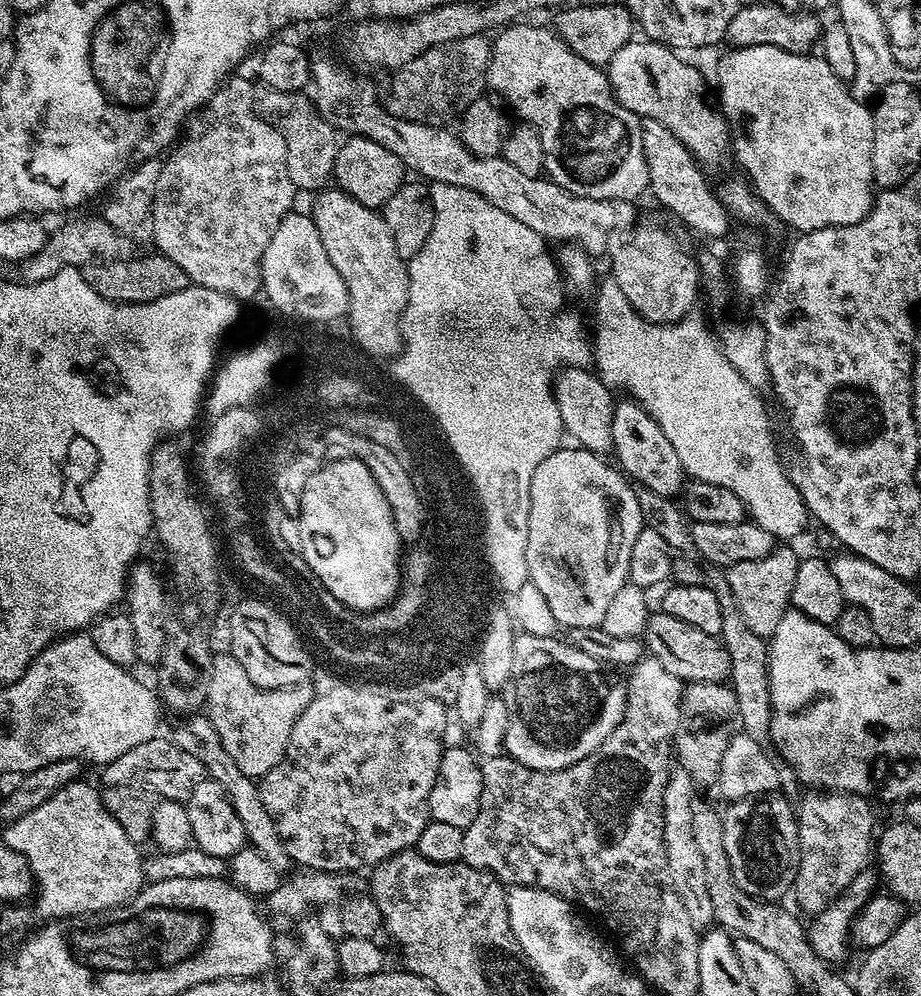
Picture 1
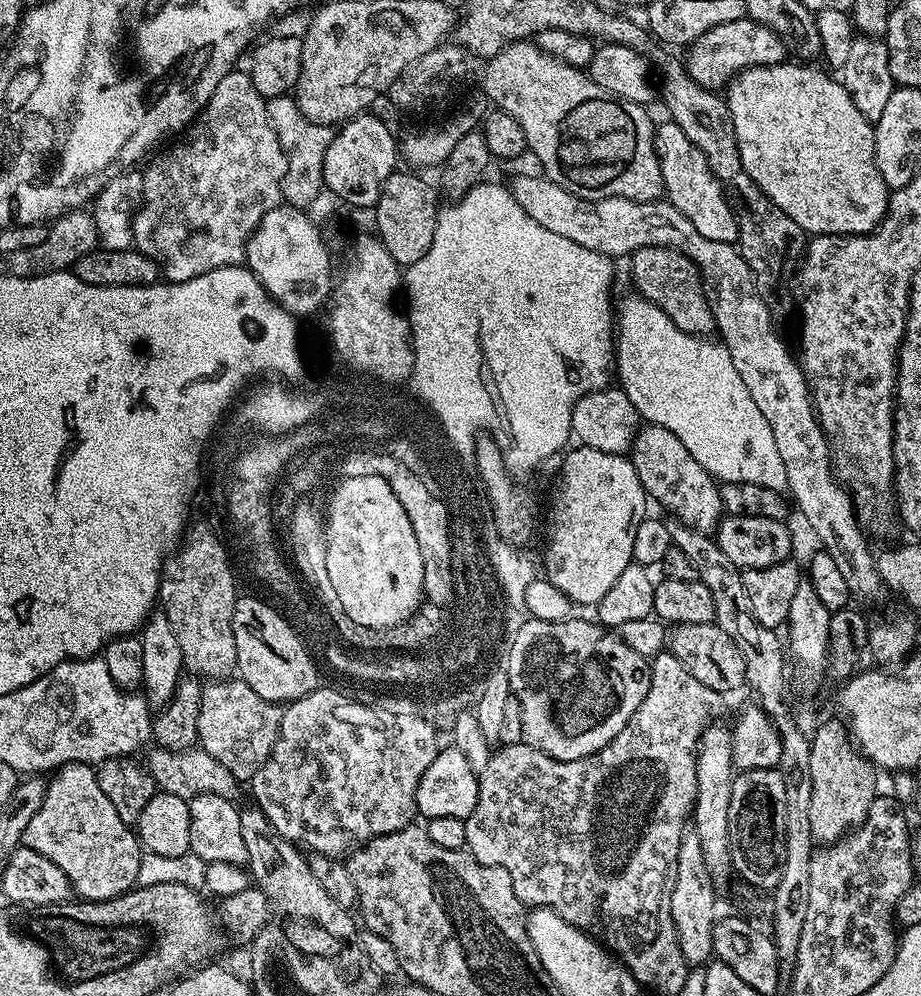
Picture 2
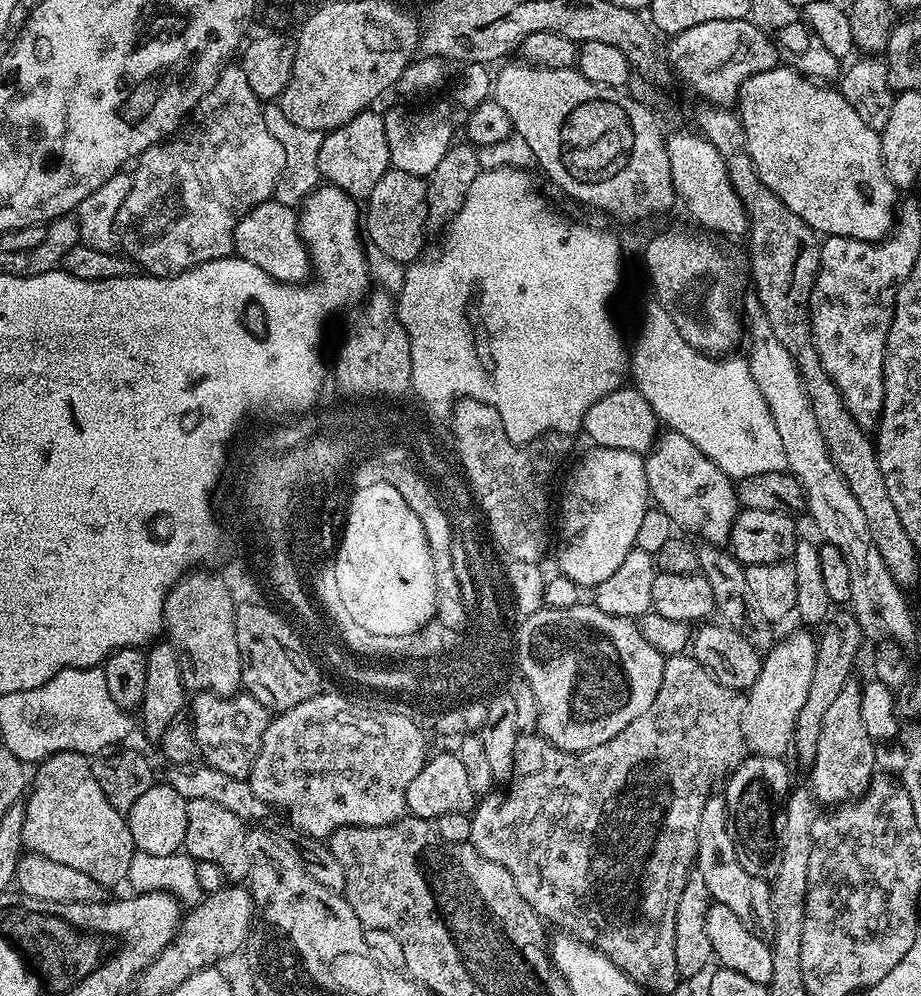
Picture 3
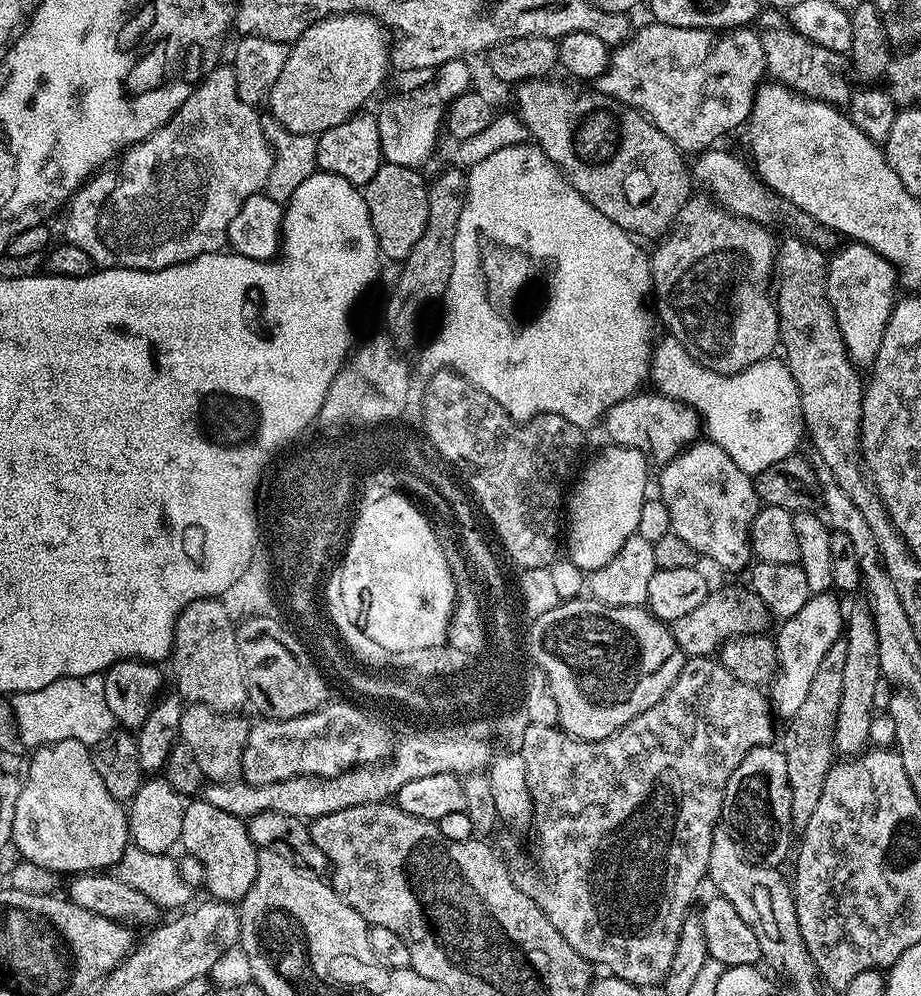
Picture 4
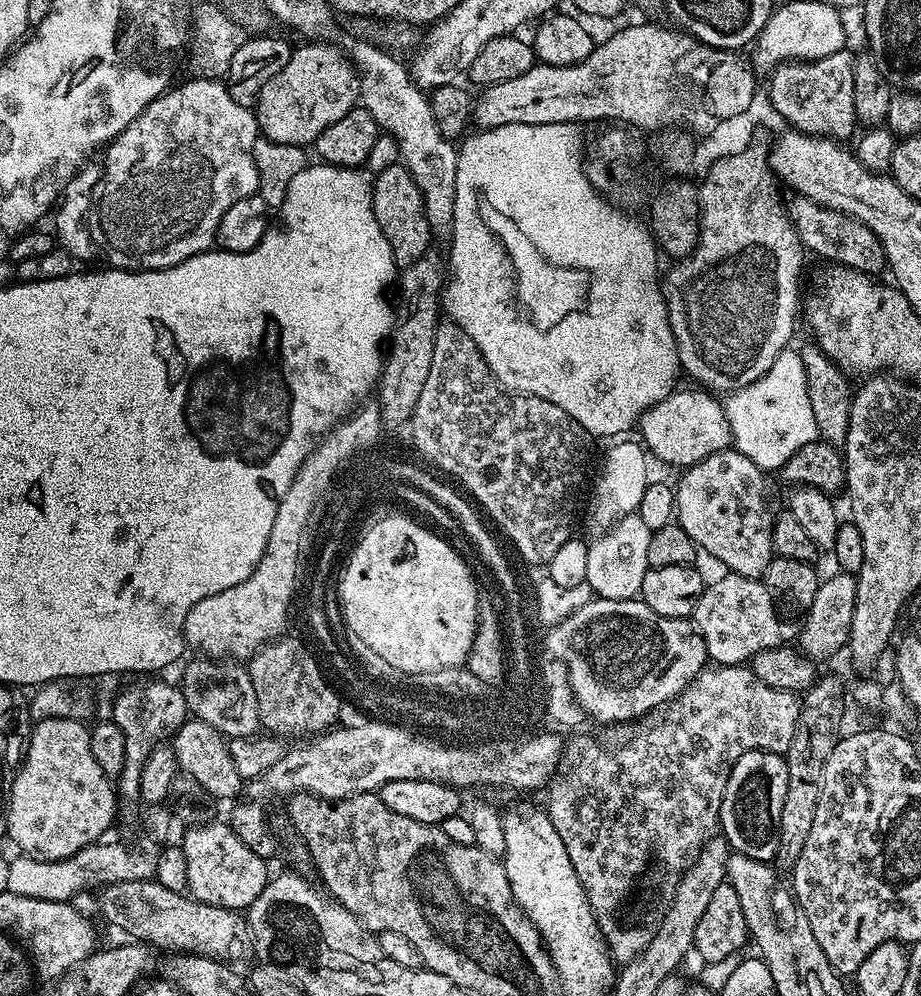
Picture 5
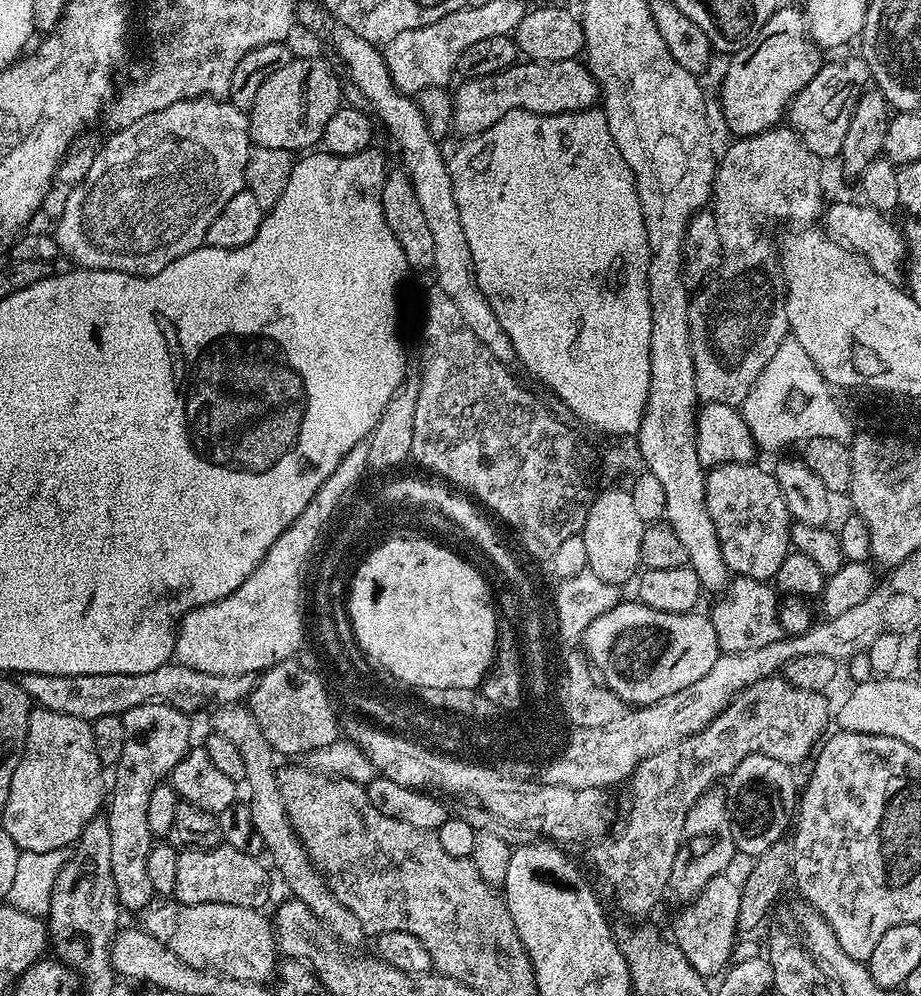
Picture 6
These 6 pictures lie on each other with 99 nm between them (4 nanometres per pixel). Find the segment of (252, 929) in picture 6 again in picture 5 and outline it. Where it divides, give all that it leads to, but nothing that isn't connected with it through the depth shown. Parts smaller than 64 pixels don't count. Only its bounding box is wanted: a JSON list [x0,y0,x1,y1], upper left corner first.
[100,878,246,958]

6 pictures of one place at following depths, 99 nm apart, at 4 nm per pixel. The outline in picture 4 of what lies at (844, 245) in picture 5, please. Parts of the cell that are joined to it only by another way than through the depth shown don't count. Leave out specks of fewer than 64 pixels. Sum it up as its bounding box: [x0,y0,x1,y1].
[690,150,838,250]

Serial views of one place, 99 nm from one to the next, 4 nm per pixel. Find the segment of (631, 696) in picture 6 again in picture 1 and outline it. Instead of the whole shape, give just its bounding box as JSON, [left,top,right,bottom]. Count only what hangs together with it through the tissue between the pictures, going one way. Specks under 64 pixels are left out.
[502,635,628,772]

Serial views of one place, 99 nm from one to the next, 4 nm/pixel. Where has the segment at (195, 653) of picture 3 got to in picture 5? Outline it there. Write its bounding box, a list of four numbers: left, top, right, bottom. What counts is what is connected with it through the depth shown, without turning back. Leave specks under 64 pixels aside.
[178,658,261,740]

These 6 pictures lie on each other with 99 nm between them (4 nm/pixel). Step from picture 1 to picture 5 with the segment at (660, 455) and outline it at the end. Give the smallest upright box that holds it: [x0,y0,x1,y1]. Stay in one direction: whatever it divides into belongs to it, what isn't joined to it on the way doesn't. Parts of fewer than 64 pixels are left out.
[675,450,782,577]

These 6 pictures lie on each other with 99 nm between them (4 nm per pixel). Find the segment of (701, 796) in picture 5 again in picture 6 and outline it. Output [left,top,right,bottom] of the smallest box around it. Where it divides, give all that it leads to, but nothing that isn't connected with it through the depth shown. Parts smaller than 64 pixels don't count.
[592,675,830,916]

